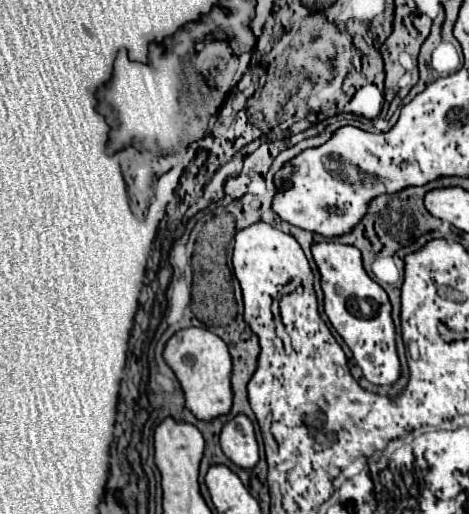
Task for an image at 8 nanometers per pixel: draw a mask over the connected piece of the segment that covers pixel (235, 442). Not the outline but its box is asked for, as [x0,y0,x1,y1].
[219,414,259,470]

